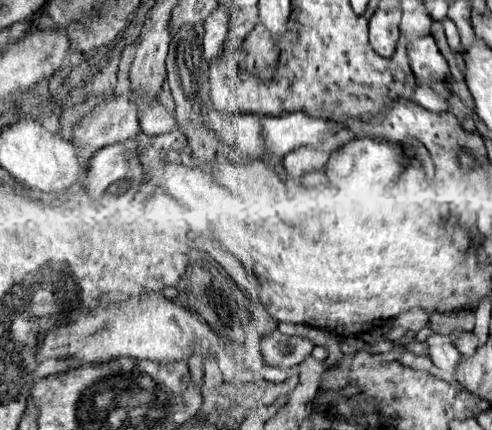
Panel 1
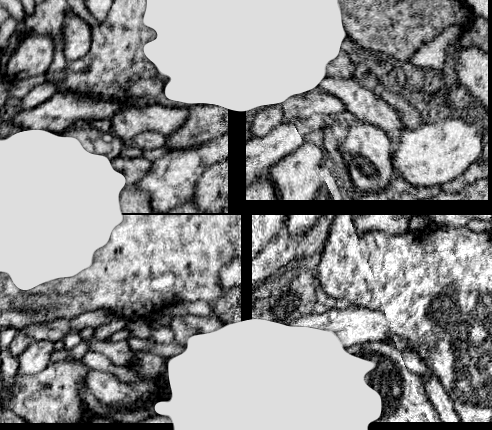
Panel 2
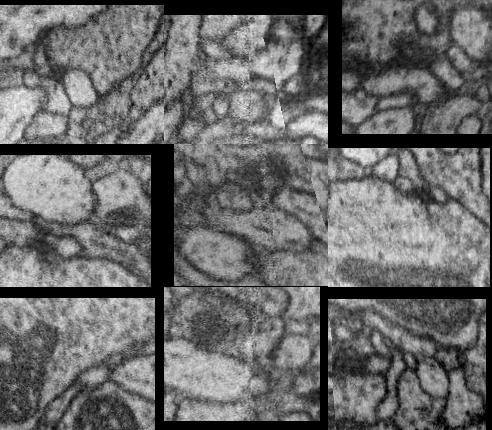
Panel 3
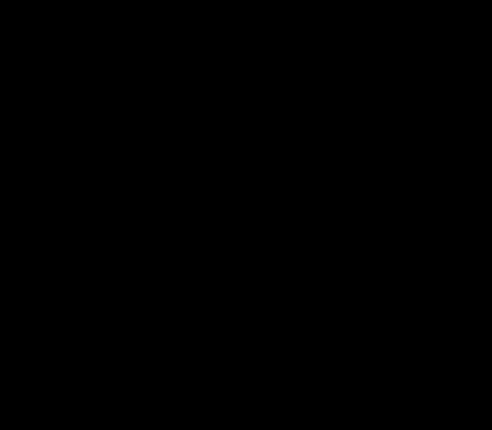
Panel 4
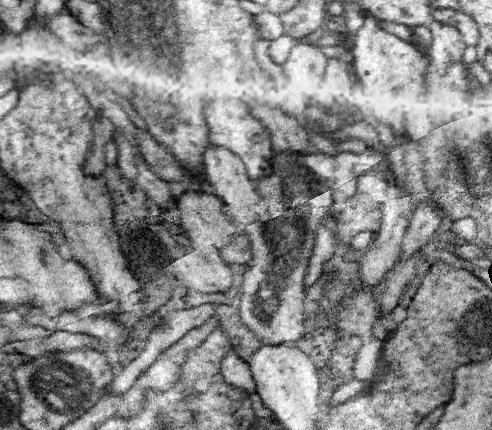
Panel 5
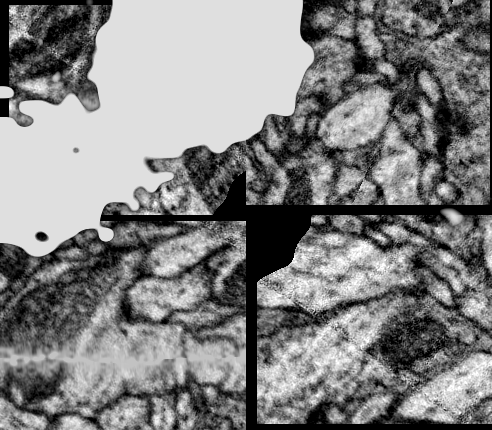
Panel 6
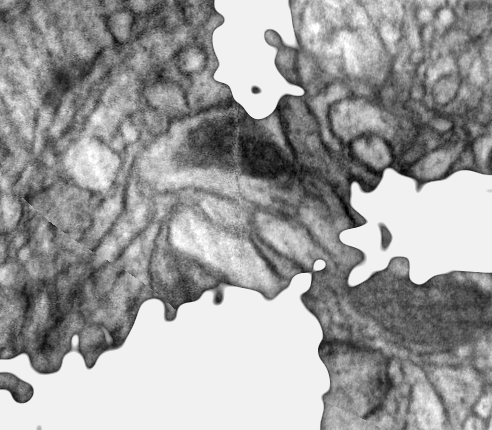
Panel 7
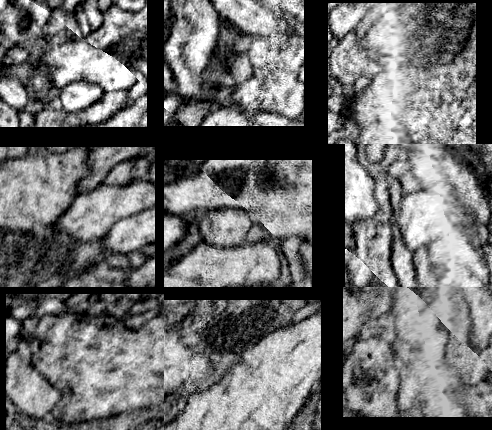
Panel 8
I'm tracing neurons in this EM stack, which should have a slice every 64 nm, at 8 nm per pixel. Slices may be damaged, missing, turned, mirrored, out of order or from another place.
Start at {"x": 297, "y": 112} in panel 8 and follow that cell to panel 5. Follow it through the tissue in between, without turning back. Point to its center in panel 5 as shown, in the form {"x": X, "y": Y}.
{"x": 362, "y": 211}

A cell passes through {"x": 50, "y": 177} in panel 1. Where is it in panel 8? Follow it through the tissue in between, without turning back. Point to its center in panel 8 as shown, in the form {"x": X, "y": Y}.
{"x": 427, "y": 214}

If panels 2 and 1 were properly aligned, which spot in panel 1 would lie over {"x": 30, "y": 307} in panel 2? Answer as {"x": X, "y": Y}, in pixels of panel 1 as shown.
{"x": 462, "y": 307}

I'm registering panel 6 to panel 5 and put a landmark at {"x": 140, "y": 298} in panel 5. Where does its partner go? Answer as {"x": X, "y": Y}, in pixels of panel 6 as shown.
{"x": 447, "y": 322}

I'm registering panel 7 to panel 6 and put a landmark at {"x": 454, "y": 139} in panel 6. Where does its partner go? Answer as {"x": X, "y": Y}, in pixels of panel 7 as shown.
{"x": 75, "y": 58}

